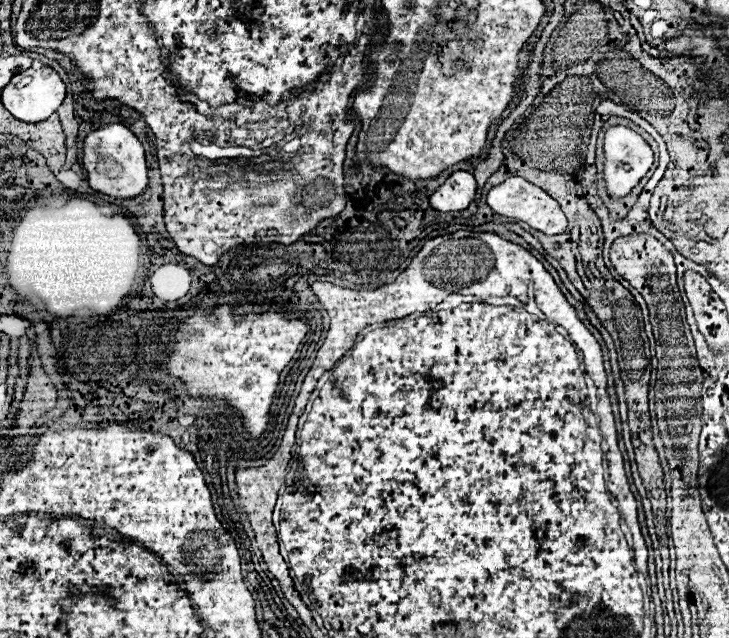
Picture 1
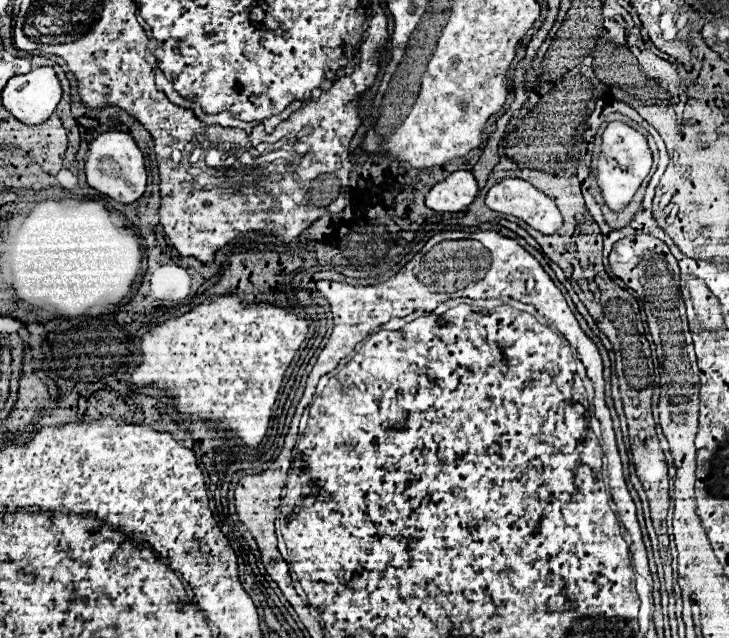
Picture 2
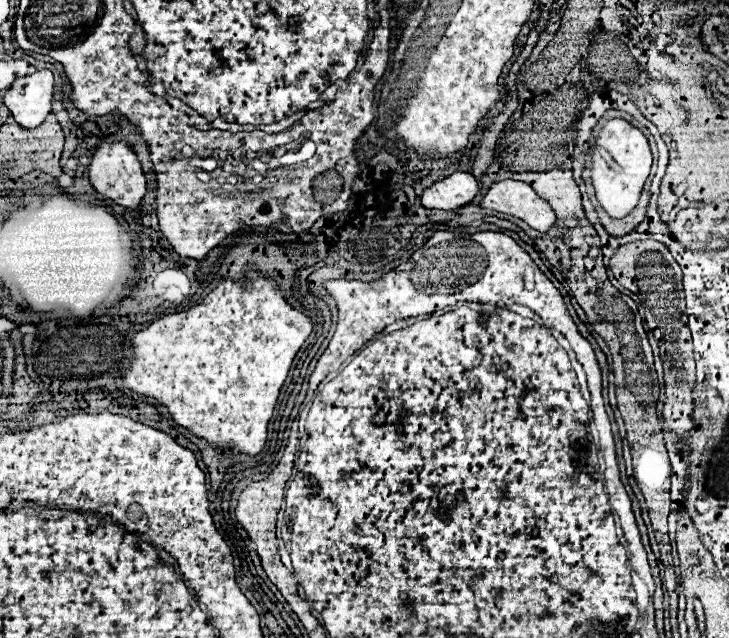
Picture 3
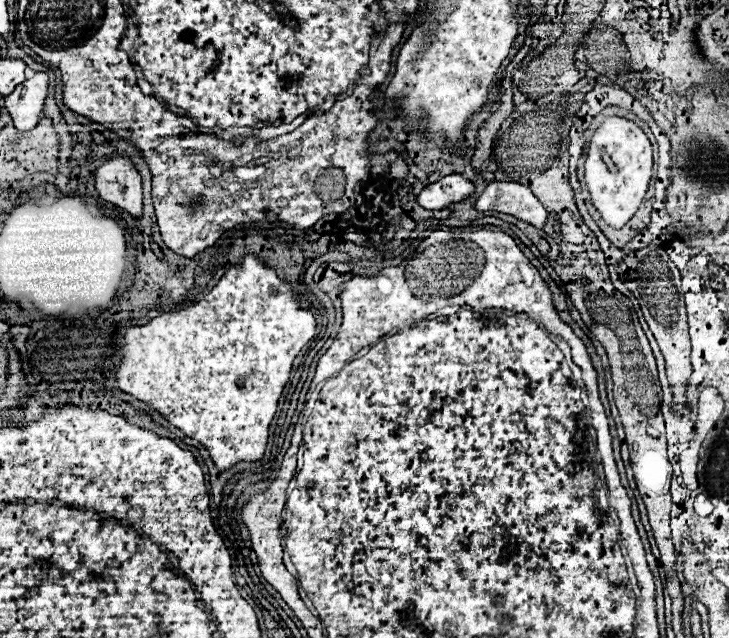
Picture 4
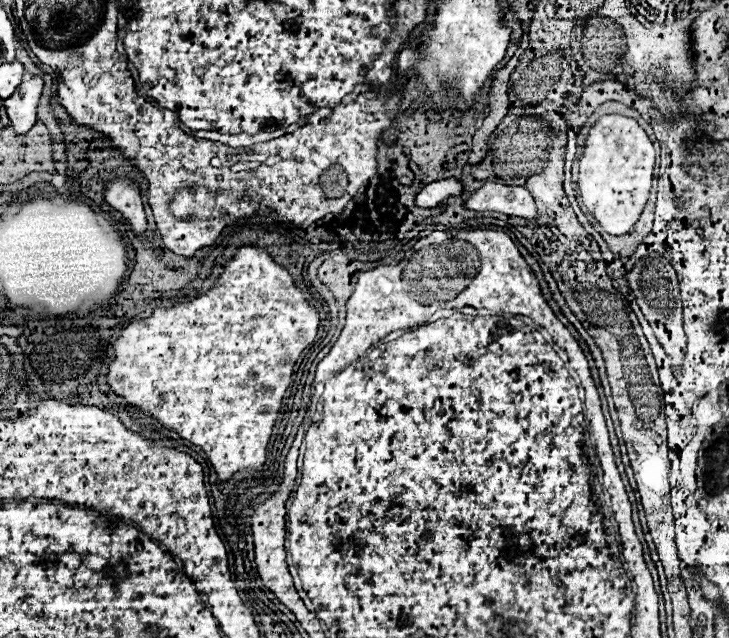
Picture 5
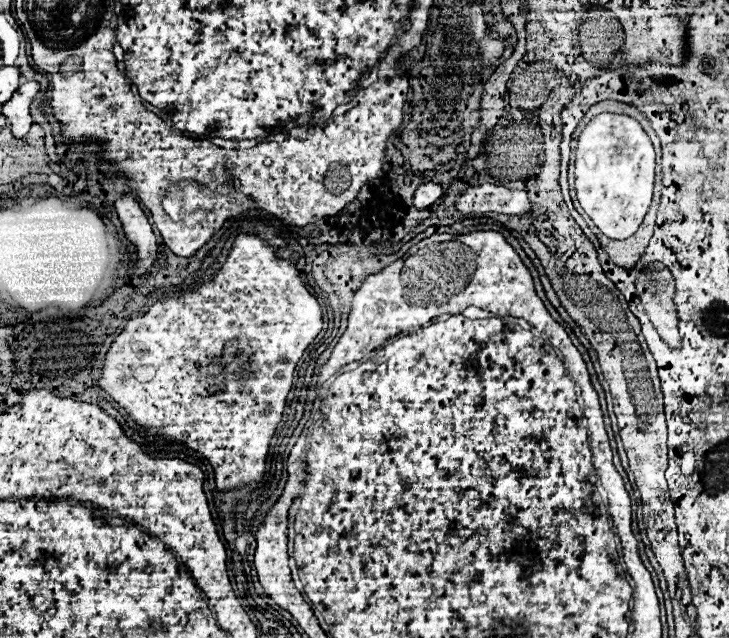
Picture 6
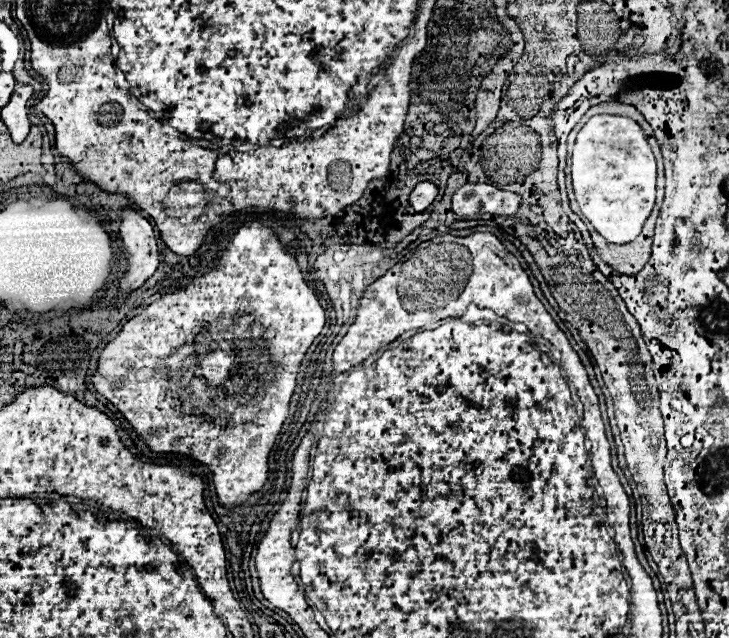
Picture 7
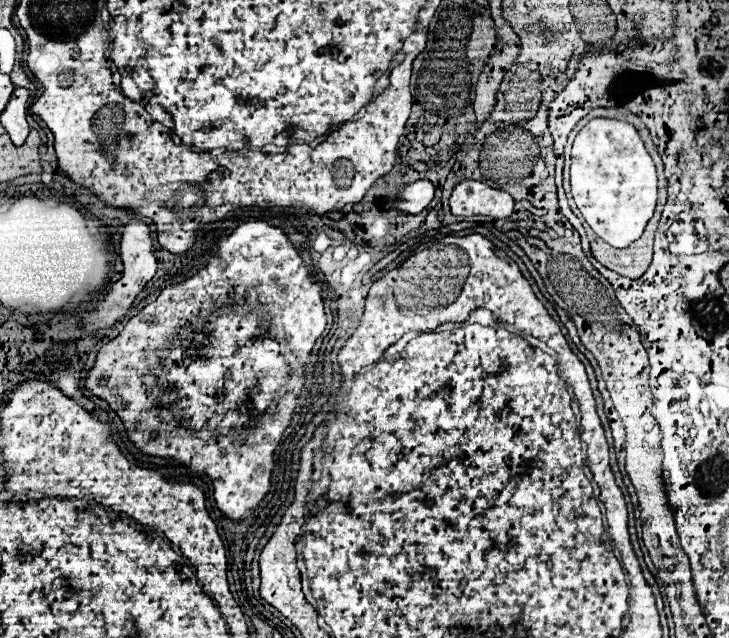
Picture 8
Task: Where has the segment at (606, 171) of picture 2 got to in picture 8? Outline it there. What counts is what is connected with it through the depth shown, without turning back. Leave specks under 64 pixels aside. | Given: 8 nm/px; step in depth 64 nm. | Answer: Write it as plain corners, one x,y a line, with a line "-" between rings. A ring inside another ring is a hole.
592,118
572,146
570,186
590,228
614,248
638,240
656,208
656,166
638,130
624,120

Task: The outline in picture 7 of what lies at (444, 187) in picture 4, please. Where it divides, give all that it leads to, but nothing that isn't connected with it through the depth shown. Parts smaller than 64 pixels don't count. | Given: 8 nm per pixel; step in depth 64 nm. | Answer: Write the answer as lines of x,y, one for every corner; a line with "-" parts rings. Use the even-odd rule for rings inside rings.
420,182
412,194
410,194
410,204
414,212
424,212
438,196
438,186
432,182

